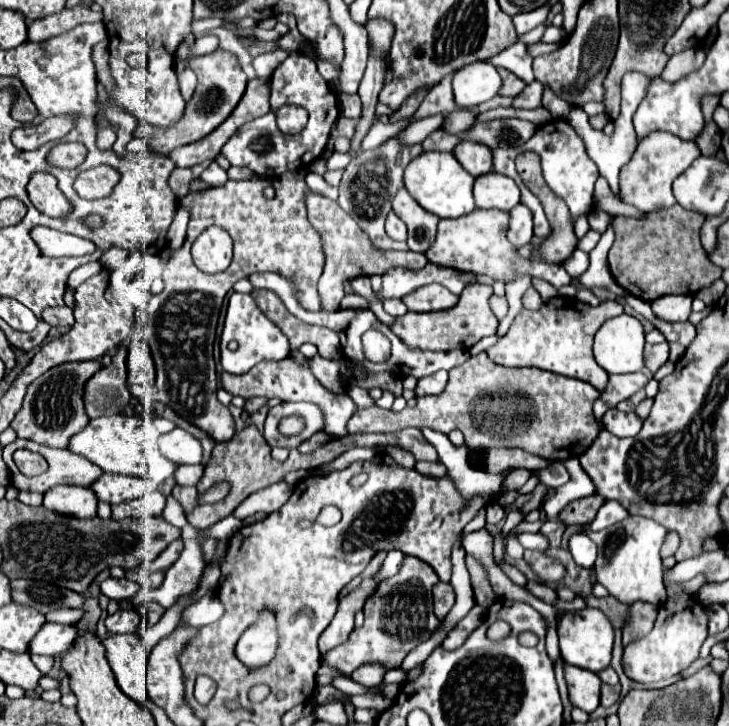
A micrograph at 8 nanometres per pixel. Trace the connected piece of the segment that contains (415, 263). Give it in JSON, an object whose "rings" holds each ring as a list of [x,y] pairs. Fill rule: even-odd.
{"rings":[[[310,194],[308,200],[308,220],[312,224],[312,228],[320,234],[322,238],[322,250],[326,256],[326,266],[324,266],[324,274],[320,276],[320,284],[318,284],[318,292],[320,298],[324,300],[324,308],[328,312],[338,310],[340,306],[340,298],[344,296],[344,282],[346,280],[354,280],[358,276],[384,276],[390,268],[402,266],[408,268],[412,272],[416,272],[416,268],[424,268],[428,264],[424,254],[418,252],[396,252],[396,250],[380,250],[376,248],[370,238],[360,230],[360,226],[338,206],[338,202],[324,198],[324,196],[316,196]]]}

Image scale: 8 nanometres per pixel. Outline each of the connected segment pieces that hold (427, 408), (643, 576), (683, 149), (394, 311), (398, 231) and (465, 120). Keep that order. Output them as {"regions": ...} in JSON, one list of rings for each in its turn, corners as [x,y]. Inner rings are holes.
{"regions":[[[[480,352],[478,356],[470,356],[464,364],[450,370],[450,380],[448,380],[448,386],[442,394],[422,396],[416,400],[414,408],[406,406],[398,414],[394,414],[392,410],[376,408],[376,406],[358,408],[356,414],[348,420],[346,428],[348,428],[348,434],[356,434],[356,432],[398,432],[398,430],[404,430],[408,426],[414,426],[414,428],[428,426],[428,428],[444,432],[444,434],[448,434],[452,430],[460,430],[466,438],[466,444],[472,450],[482,452],[488,448],[520,448],[520,450],[532,452],[540,458],[554,462],[554,460],[578,458],[582,452],[586,452],[586,448],[600,434],[602,428],[592,414],[592,404],[594,404],[598,394],[600,392],[594,386],[590,386],[588,382],[568,378],[568,376],[560,376],[560,374],[552,374],[548,370],[538,370],[538,368],[498,366],[488,358],[486,352]],[[478,404],[484,406],[484,408],[480,408],[482,412],[474,412],[474,408]]],[[[628,516],[620,524],[612,528],[592,532],[590,528],[582,528],[580,532],[588,534],[598,546],[598,558],[594,562],[594,576],[610,596],[614,596],[622,604],[634,602],[650,602],[654,606],[666,602],[666,590],[662,584],[662,560],[660,548],[664,544],[666,530],[654,520],[642,520],[640,516]]],[[[652,132],[640,140],[630,162],[620,170],[620,200],[636,206],[642,212],[652,212],[658,208],[670,208],[676,204],[672,194],[672,182],[680,176],[696,158],[700,148],[696,142],[682,140],[670,132]]],[[[386,300],[386,302],[384,302],[384,310],[386,310],[390,316],[398,318],[398,316],[402,316],[408,308],[402,304],[402,300]]],[[[390,212],[386,218],[386,232],[392,240],[406,242],[406,224],[394,212]]],[[[456,110],[450,112],[446,122],[444,122],[444,130],[456,134],[456,132],[464,132],[466,128],[470,128],[476,122],[476,114],[472,110]]]]}

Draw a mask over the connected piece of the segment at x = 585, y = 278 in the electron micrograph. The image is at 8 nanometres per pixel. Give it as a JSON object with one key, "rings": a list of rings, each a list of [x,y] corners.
{"rings":[[[608,226],[608,232],[602,234],[598,246],[590,252],[590,266],[584,274],[578,276],[578,282],[584,286],[584,288],[604,288],[612,294],[618,294],[618,296],[624,296],[628,294],[624,288],[620,288],[620,284],[616,284],[616,280],[612,280],[612,274],[610,274],[610,268],[608,268],[608,260],[606,260],[606,254],[612,246],[612,240],[614,240],[614,230],[612,226]]]}

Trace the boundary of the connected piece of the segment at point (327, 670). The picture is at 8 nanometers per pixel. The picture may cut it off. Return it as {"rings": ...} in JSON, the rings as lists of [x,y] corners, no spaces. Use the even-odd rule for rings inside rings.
{"rings":[[[322,664],[320,666],[320,670],[316,672],[316,682],[320,684],[320,686],[328,686],[334,678],[338,678],[338,676],[342,676],[340,672],[336,672],[336,670],[332,670],[330,666],[326,666],[326,664]]]}

